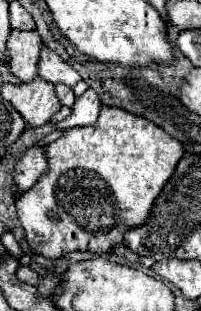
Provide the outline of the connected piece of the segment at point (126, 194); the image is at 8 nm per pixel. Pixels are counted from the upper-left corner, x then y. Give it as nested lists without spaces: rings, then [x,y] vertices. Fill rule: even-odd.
[[[104,105],[96,125],[68,129],[60,139],[46,147],[46,153],[48,173],[16,199],[16,211],[30,249],[46,259],[60,259],[72,251],[112,253],[116,245],[124,245],[124,231],[128,231],[128,227],[140,227],[140,223],[148,219],[156,195],[160,195],[164,183],[172,177],[176,163],[184,155],[184,145],[152,121]]]

